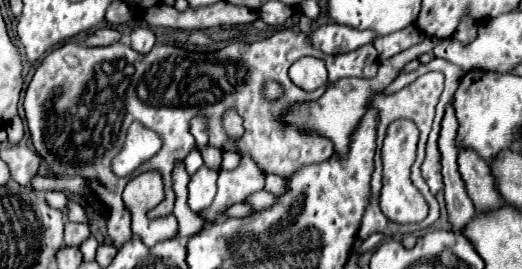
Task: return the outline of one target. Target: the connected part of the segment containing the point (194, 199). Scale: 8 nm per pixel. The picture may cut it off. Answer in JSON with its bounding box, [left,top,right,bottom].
[188,166,218,212]

